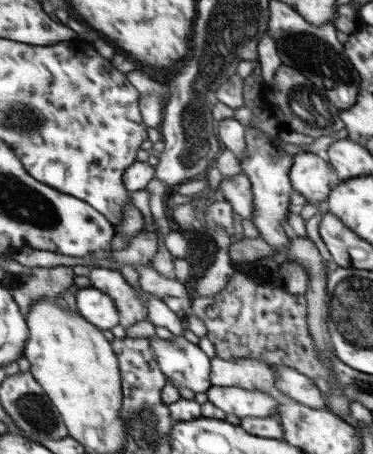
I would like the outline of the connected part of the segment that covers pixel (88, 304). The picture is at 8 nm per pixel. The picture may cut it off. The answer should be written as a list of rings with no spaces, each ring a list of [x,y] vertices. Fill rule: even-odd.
[[[90,286],[76,290],[74,297],[78,313],[99,330],[109,330],[119,323],[117,309],[105,293]]]

